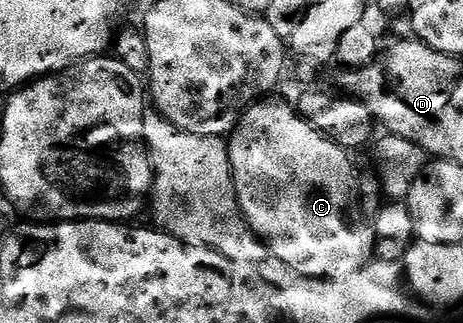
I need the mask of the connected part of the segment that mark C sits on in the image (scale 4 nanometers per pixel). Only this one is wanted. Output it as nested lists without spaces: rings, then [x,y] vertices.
[[[266,97],[253,104],[248,111],[242,115],[241,120],[237,122],[237,128],[233,130],[232,135],[228,136],[229,160],[233,170],[233,184],[237,190],[237,200],[241,206],[241,212],[245,215],[249,227],[261,240],[269,246],[269,252],[283,265],[295,269],[295,273],[306,275],[312,279],[342,279],[351,273],[361,271],[374,258],[377,250],[377,235],[373,231],[373,224],[366,219],[364,211],[359,206],[359,171],[353,168],[353,163],[349,160],[350,152],[338,143],[328,138],[319,129],[315,129],[309,122],[301,118],[298,108],[289,103],[284,103],[277,97]]]

